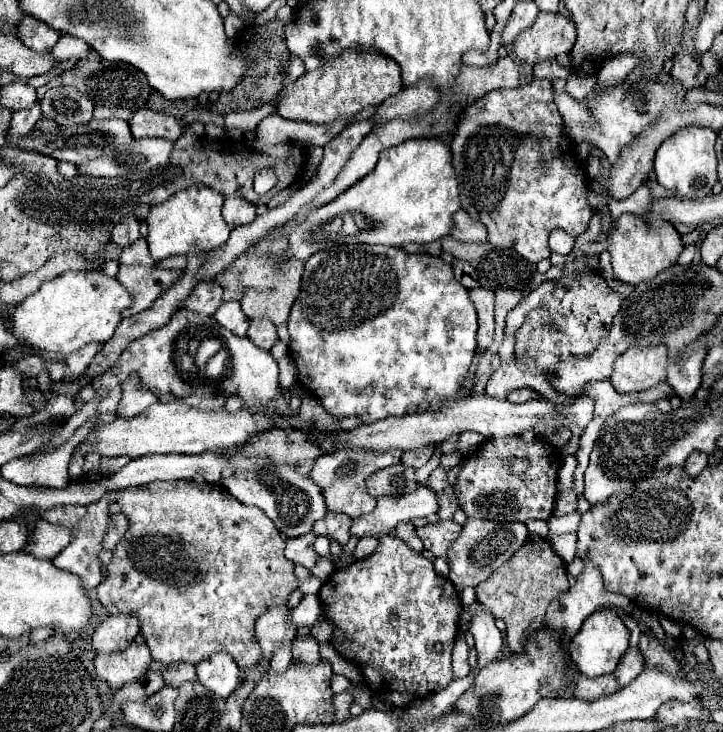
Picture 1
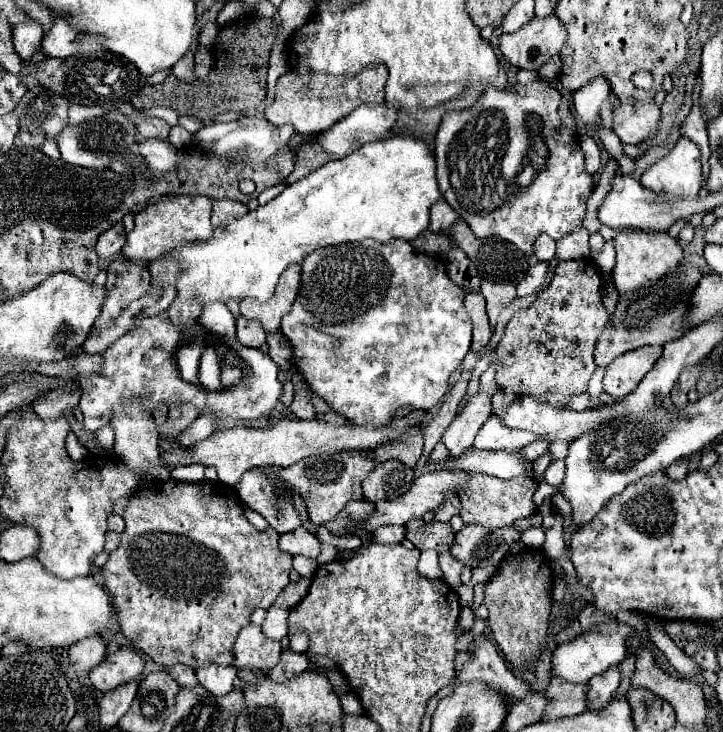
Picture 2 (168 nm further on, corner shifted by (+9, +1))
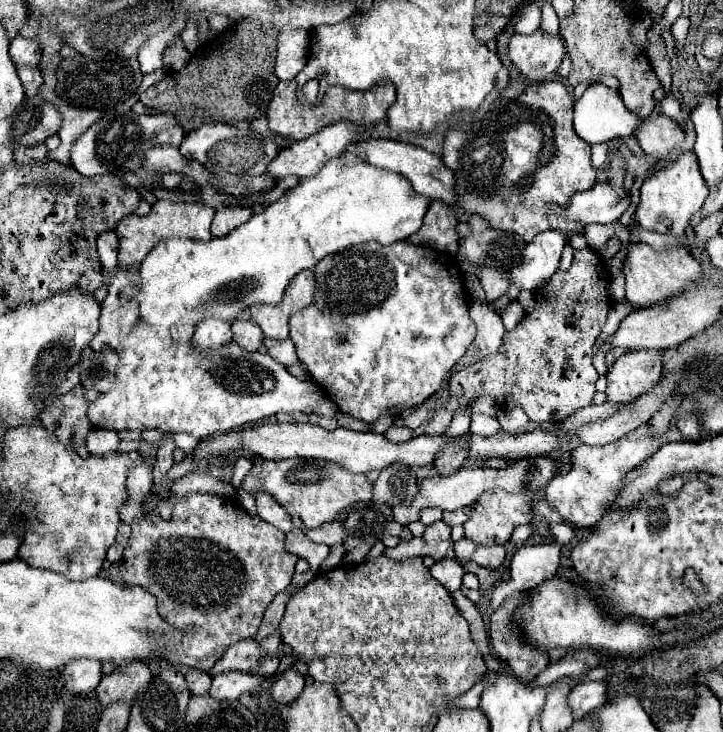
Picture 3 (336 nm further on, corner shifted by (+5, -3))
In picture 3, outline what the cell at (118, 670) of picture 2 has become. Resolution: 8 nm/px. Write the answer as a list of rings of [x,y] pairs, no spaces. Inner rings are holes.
[[[133,660],[125,664],[125,668],[117,668],[111,674],[105,674],[97,686],[97,696],[101,704],[113,704],[113,702],[127,702],[131,704],[137,692],[149,684],[151,680],[151,670],[147,668],[145,662]]]

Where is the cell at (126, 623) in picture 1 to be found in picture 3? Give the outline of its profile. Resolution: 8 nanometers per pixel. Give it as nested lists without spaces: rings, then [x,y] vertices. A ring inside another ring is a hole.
[[[73,660],[65,666],[65,688],[73,694],[87,694],[97,688],[103,676],[99,660]]]

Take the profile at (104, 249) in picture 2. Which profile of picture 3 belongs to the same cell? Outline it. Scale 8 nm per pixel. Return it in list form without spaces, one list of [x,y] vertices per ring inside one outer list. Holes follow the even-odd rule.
[[[103,232],[97,238],[97,252],[99,252],[99,260],[101,266],[105,270],[113,270],[117,268],[117,252],[119,252],[119,240],[115,232]]]

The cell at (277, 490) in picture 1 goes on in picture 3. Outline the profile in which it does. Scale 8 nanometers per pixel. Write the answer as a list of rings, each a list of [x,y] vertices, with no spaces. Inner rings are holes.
[[[265,492],[255,494],[255,504],[257,504],[257,514],[259,514],[265,522],[277,526],[277,528],[283,530],[285,534],[293,530],[291,516],[285,512],[285,508],[281,508],[281,504],[279,504],[273,496],[269,496],[269,494],[265,494]]]

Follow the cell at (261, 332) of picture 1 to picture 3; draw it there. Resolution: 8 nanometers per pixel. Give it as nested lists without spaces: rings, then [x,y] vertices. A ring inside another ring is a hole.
[[[235,320],[231,328],[233,328],[233,342],[237,342],[243,350],[253,352],[253,350],[259,350],[259,346],[263,344],[261,328],[257,328],[257,324],[253,324],[251,320],[245,320],[245,322]]]

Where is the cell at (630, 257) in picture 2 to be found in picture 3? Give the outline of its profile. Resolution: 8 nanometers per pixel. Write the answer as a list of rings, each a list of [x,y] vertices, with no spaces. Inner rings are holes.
[[[637,242],[627,250],[627,256],[623,260],[623,274],[627,300],[635,308],[647,308],[693,286],[701,278],[701,264],[683,246],[669,246],[661,252],[655,252],[649,244]]]

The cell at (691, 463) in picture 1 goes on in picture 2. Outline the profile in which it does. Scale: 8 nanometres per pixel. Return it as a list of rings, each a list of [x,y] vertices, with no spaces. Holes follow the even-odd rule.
[[[677,460],[677,462],[673,462],[673,464],[665,470],[665,474],[667,474],[671,480],[681,480],[681,478],[685,478],[685,476],[687,476],[687,460]]]

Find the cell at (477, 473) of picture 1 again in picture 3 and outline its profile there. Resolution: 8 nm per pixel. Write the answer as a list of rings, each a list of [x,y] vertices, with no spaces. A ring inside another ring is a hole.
[[[485,492],[473,504],[473,516],[463,524],[465,536],[479,544],[507,544],[513,528],[519,524],[531,524],[533,520],[533,494],[527,492]]]

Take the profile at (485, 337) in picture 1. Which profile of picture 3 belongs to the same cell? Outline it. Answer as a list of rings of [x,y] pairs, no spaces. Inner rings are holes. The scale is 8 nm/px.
[[[471,300],[469,316],[473,318],[473,322],[477,326],[477,336],[471,342],[465,356],[461,358],[463,364],[475,364],[481,358],[495,354],[499,350],[499,346],[503,344],[503,334],[505,334],[499,314],[487,302]]]

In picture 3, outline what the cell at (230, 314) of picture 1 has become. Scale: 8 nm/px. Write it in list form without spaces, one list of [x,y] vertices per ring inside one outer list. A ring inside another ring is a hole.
[[[209,318],[209,320],[203,320],[201,324],[195,326],[193,344],[199,346],[201,350],[217,350],[219,346],[229,344],[231,340],[233,340],[231,324],[225,320]]]

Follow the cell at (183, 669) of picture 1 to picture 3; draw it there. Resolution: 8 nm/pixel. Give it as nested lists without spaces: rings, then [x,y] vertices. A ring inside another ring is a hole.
[[[187,670],[185,680],[187,680],[191,694],[195,694],[195,696],[207,694],[211,688],[211,676],[207,672],[201,672],[201,670]]]

